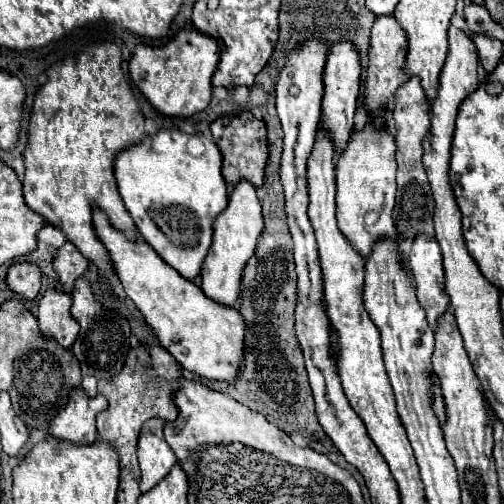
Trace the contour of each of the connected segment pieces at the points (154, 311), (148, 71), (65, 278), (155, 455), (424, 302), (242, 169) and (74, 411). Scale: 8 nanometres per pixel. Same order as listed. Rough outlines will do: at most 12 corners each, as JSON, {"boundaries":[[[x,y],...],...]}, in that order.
{"boundaries":[[[93,213],[129,299],[177,363],[233,383],[247,325]],[[179,31],[163,47],[137,45],[131,81],[165,117],[211,101],[219,49]],[[69,241],[57,251],[53,269],[65,293],[89,261]],[[149,419],[139,435],[141,493],[177,463],[163,439],[163,421]],[[415,237],[409,269],[431,327],[449,307],[439,243]],[[251,113],[211,123],[223,177],[263,187],[267,131]],[[81,389],[49,427],[73,445],[97,441],[95,417],[107,401]]]}

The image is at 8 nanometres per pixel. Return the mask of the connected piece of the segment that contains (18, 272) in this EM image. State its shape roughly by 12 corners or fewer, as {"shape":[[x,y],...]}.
{"shape":[[15,263],[7,271],[7,287],[23,299],[35,299],[41,269]]}

